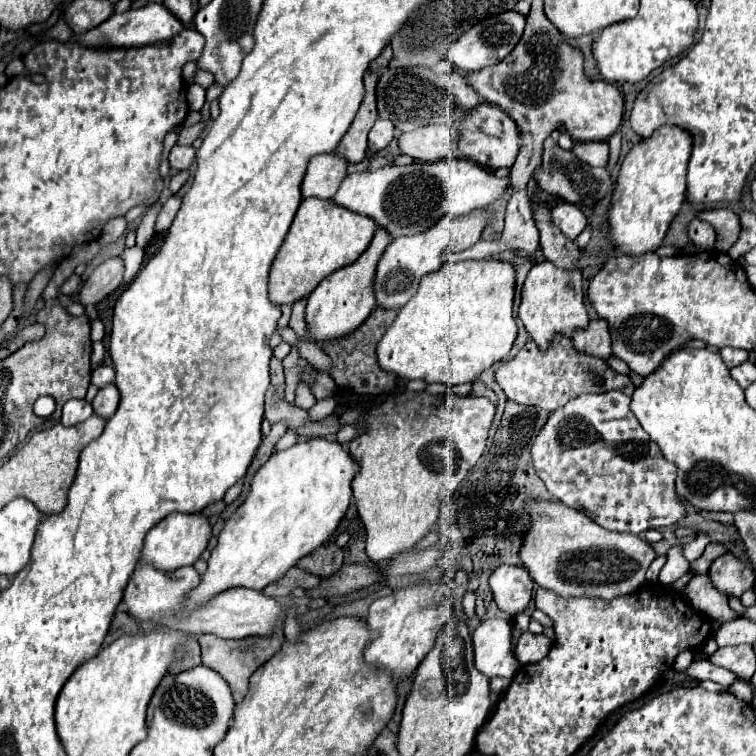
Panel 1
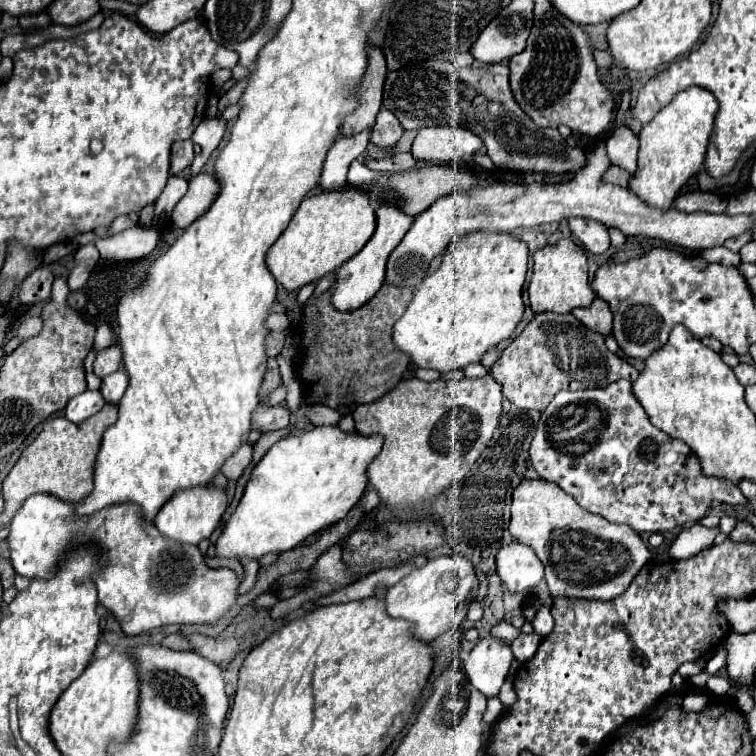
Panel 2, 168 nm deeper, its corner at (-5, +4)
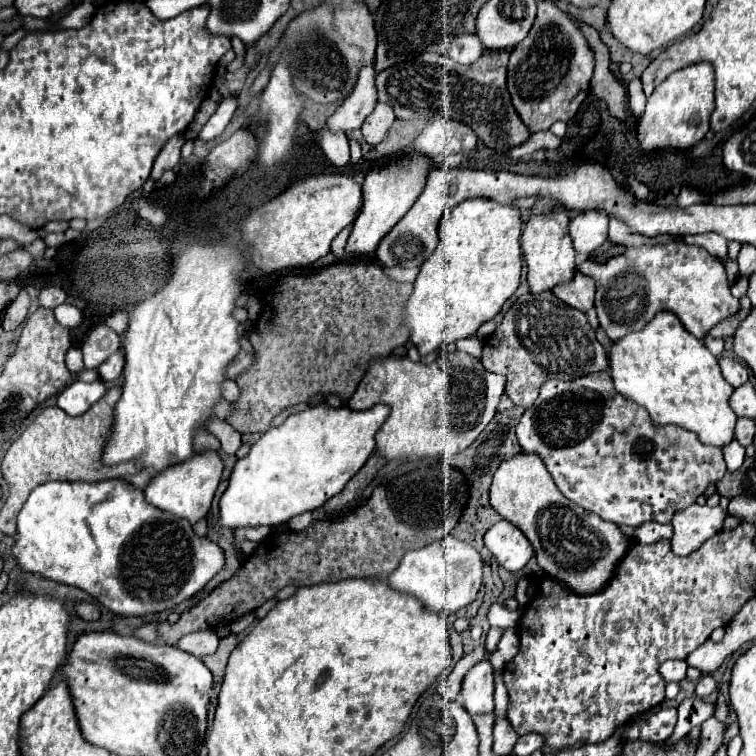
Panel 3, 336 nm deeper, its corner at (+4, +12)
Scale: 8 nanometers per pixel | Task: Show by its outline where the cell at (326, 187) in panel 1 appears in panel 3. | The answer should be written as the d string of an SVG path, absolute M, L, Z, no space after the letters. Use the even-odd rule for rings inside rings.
M374 66L362 68L358 76L358 84L354 88L354 94L350 94L342 106L328 118L326 128L330 132L344 132L350 134L354 130L360 130L366 116L374 110L376 104L376 92L374 92Z

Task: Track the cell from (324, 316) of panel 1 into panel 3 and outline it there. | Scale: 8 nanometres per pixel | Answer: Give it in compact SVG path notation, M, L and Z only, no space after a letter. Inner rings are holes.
M412 154L412 156L406 156L400 162L394 162L382 170L368 172L368 176L362 182L364 204L360 208L358 218L354 220L350 238L348 238L346 248L344 248L346 260L372 258L380 240L398 224L398 220L402 220L402 216L412 208L412 204L420 196L420 192L426 184L428 164L430 164L430 158L426 158L422 154Z

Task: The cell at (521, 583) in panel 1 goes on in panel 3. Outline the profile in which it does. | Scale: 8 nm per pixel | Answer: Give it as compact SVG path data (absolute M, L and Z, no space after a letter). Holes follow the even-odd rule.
M500 520L498 524L494 524L486 532L484 544L498 560L498 564L508 572L520 572L534 556L534 550L526 536L508 520Z

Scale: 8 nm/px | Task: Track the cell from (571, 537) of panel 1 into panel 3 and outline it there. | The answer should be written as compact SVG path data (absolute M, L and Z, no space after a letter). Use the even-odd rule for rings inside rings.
M522 452L500 464L490 488L490 504L502 518L524 532L544 574L562 582L576 594L600 592L612 580L616 566L630 548L630 538L618 524L570 504L570 500L558 492L542 460L534 454Z

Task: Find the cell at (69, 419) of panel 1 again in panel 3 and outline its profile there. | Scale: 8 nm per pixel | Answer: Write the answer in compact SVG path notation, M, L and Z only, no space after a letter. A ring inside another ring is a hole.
M74 380L70 386L66 386L60 394L58 394L58 406L70 414L70 416L80 416L84 414L98 398L102 398L106 392L106 386L102 380L96 382L82 382L82 380Z

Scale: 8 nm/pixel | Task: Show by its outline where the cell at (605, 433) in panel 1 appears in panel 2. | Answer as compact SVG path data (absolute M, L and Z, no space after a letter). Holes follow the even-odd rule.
M617 380L605 388L559 392L541 412L529 452L537 474L549 482L555 482L561 490L573 496L583 510L603 516L613 524L627 524L639 534L667 532L683 526L689 520L701 520L713 500L727 504L747 502L731 480L703 476L695 452L691 452L691 448L687 448L687 444L681 440L673 440L651 424L647 412L633 396L629 380Z

